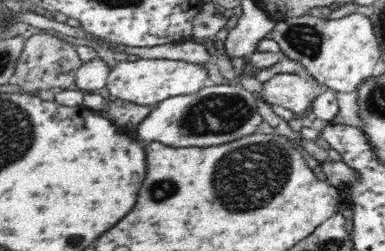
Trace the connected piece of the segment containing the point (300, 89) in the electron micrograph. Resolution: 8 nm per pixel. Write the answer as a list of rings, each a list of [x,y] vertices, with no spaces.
[[[277,73],[262,83],[261,99],[267,104],[290,109],[295,115],[309,112],[313,101],[327,88],[295,73]]]

